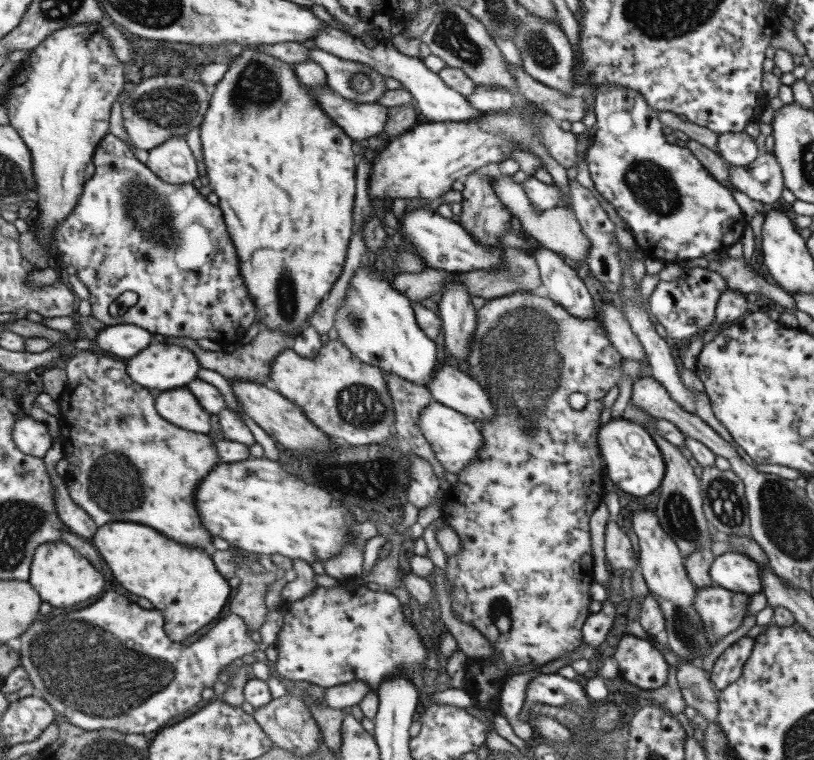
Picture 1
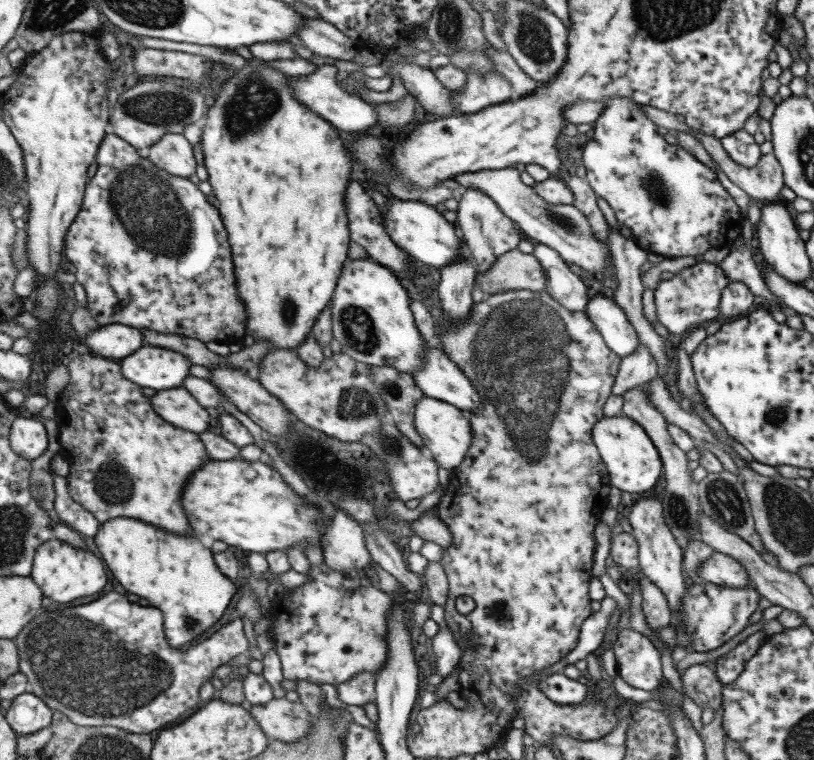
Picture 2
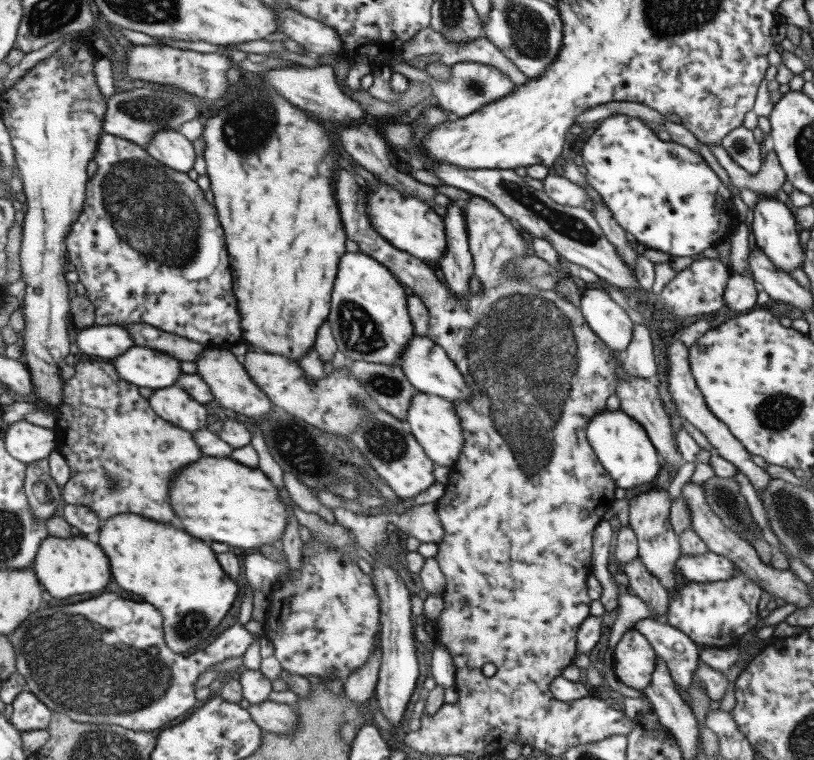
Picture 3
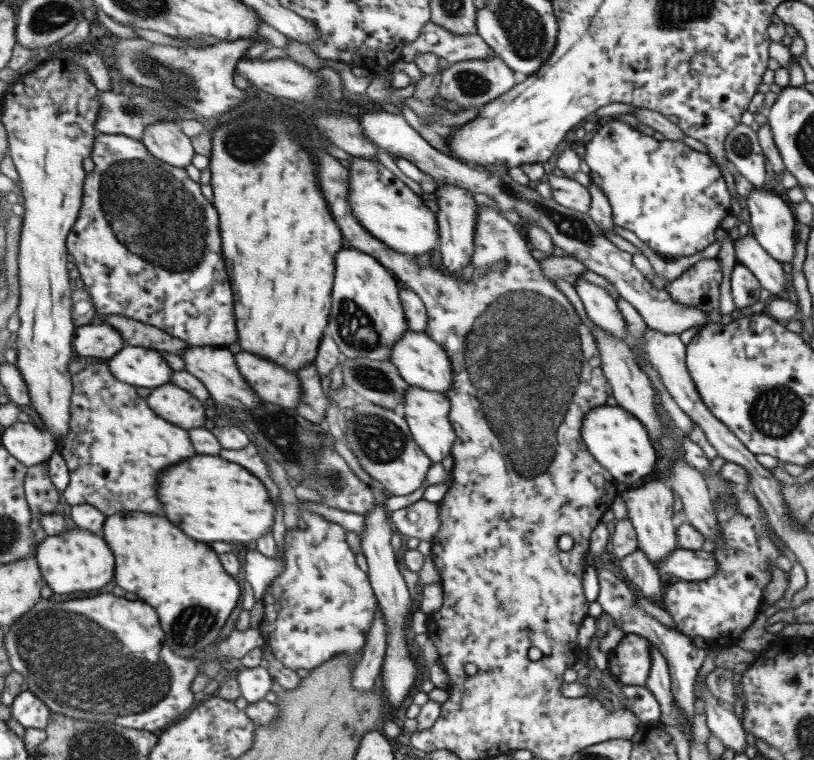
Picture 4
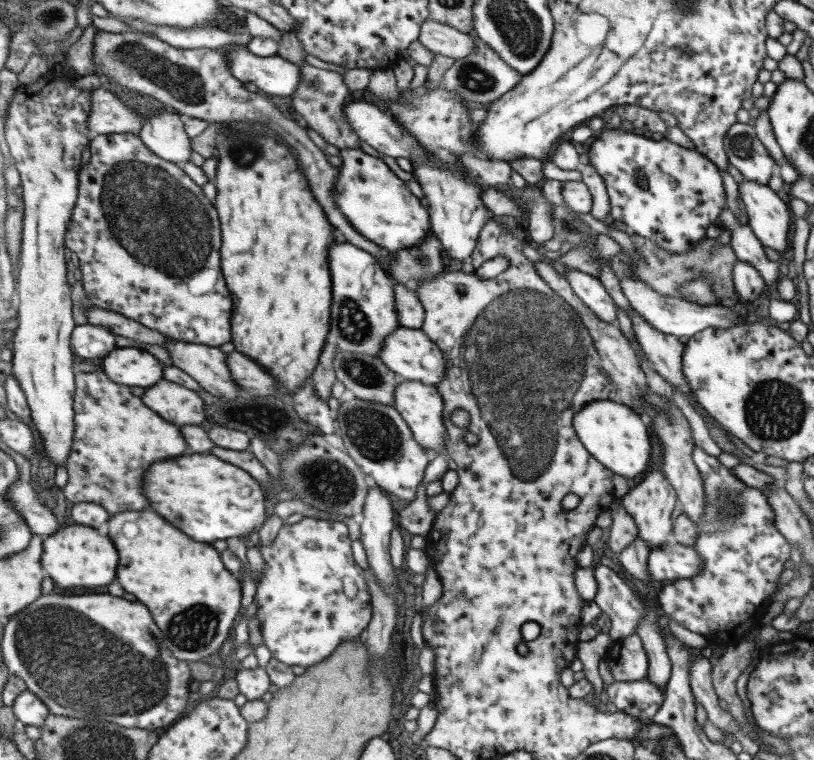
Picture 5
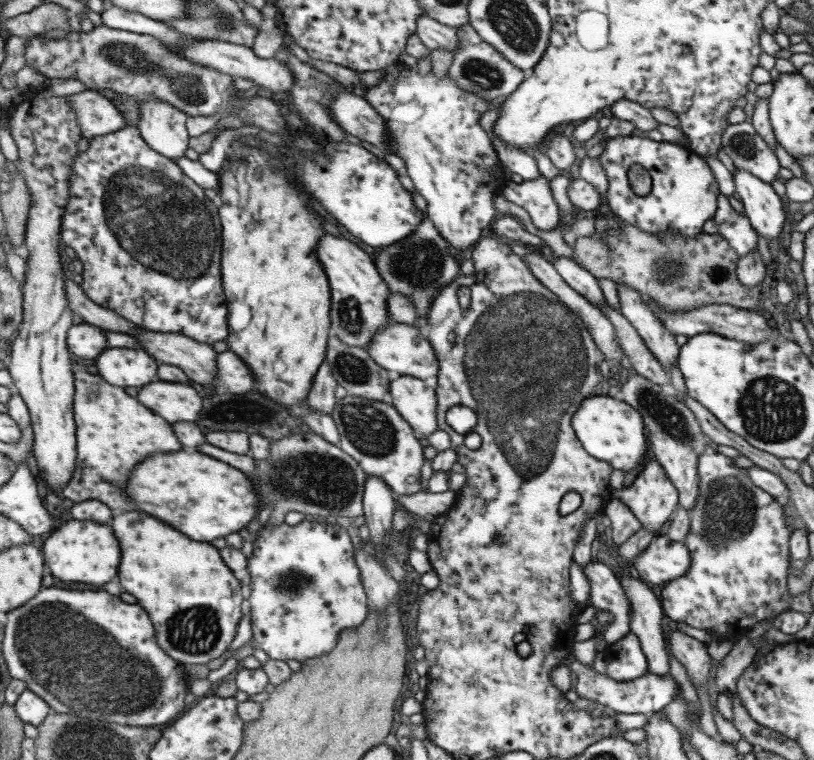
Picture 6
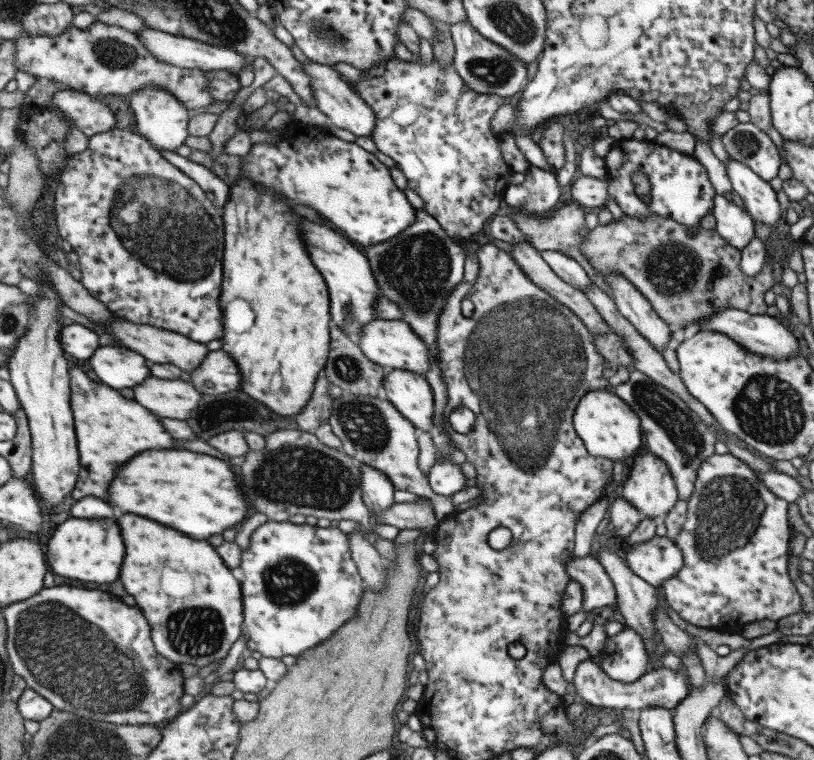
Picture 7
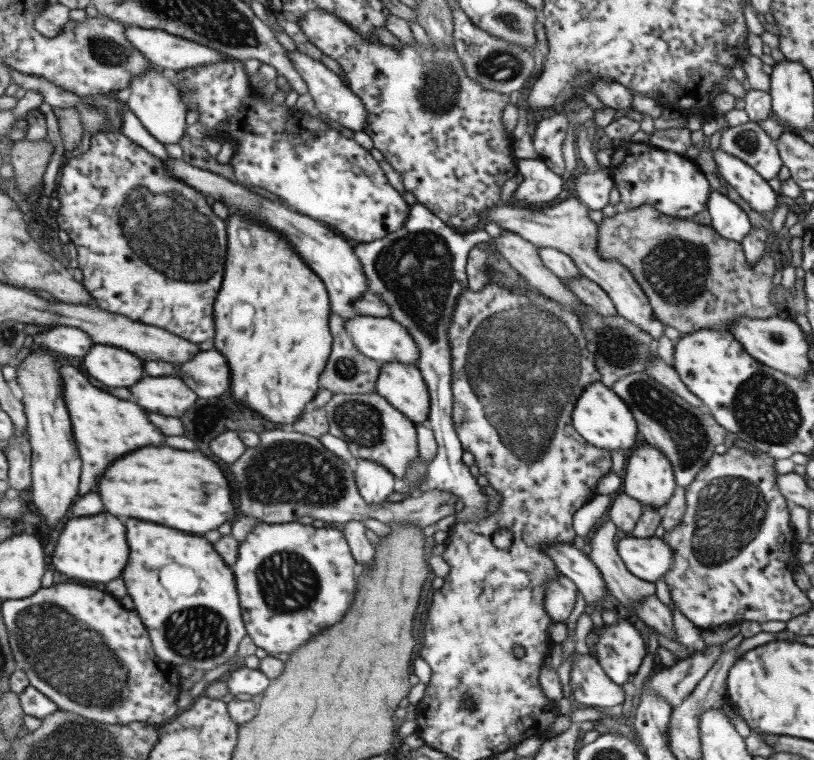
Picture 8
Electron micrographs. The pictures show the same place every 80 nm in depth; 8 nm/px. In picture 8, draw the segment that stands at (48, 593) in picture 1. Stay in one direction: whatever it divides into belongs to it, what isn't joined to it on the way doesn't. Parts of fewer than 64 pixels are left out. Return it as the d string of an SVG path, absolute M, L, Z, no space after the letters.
M99 511L89 516L78 516L68 519L59 532L51 554L51 564L57 572L85 582L109 582L117 578L127 564L127 542L123 522L115 516Z

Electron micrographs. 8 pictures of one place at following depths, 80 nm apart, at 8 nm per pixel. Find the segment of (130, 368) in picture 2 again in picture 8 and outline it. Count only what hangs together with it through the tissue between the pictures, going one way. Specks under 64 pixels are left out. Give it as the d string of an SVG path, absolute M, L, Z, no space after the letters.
M93 344L82 356L83 368L91 381L98 380L109 388L130 387L143 374L137 356L111 346Z

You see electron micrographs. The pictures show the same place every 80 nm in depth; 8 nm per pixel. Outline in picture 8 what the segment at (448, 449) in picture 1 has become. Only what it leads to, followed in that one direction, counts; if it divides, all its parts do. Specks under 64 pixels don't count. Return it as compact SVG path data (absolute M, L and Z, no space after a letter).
M400 362L381 363L378 364L378 368L379 372L374 384L375 392L412 423L424 422L425 424L428 417L429 393L418 368Z

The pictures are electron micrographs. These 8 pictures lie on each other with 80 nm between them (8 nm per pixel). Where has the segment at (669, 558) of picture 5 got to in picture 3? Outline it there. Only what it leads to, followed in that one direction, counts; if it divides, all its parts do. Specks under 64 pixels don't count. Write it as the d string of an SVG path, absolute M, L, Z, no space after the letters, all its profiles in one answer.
M705 552L701 556L679 556L675 569L690 583L725 582L733 578L735 566L725 556Z

